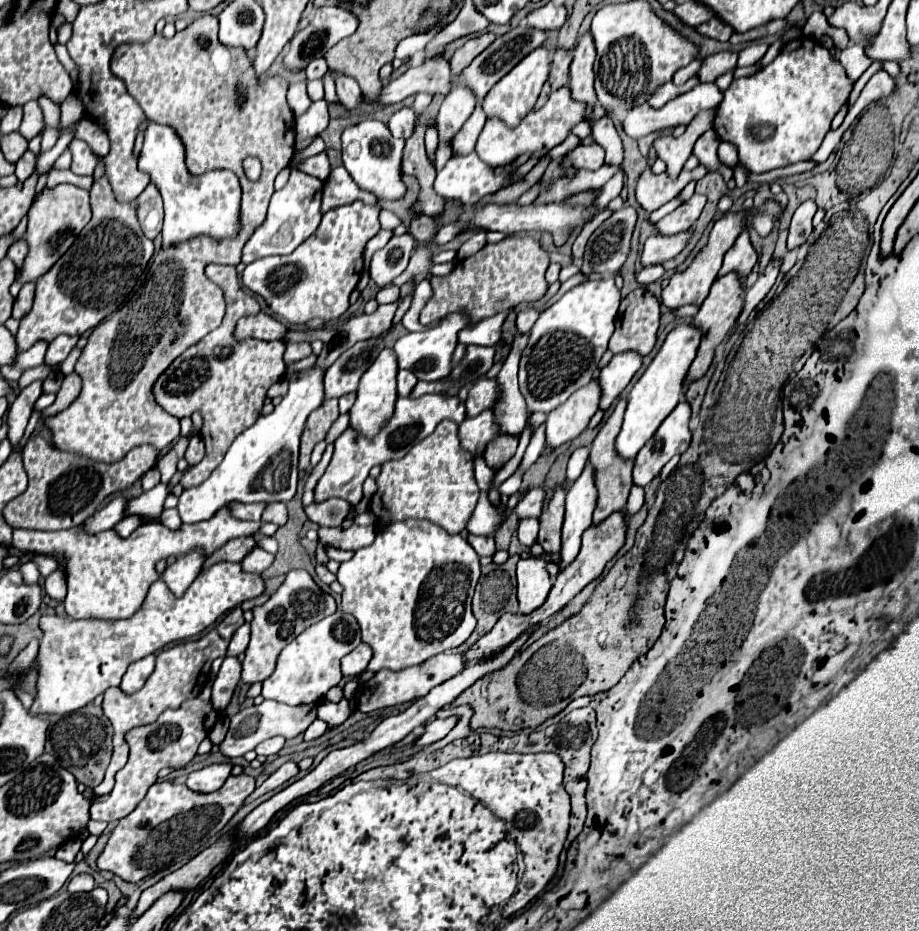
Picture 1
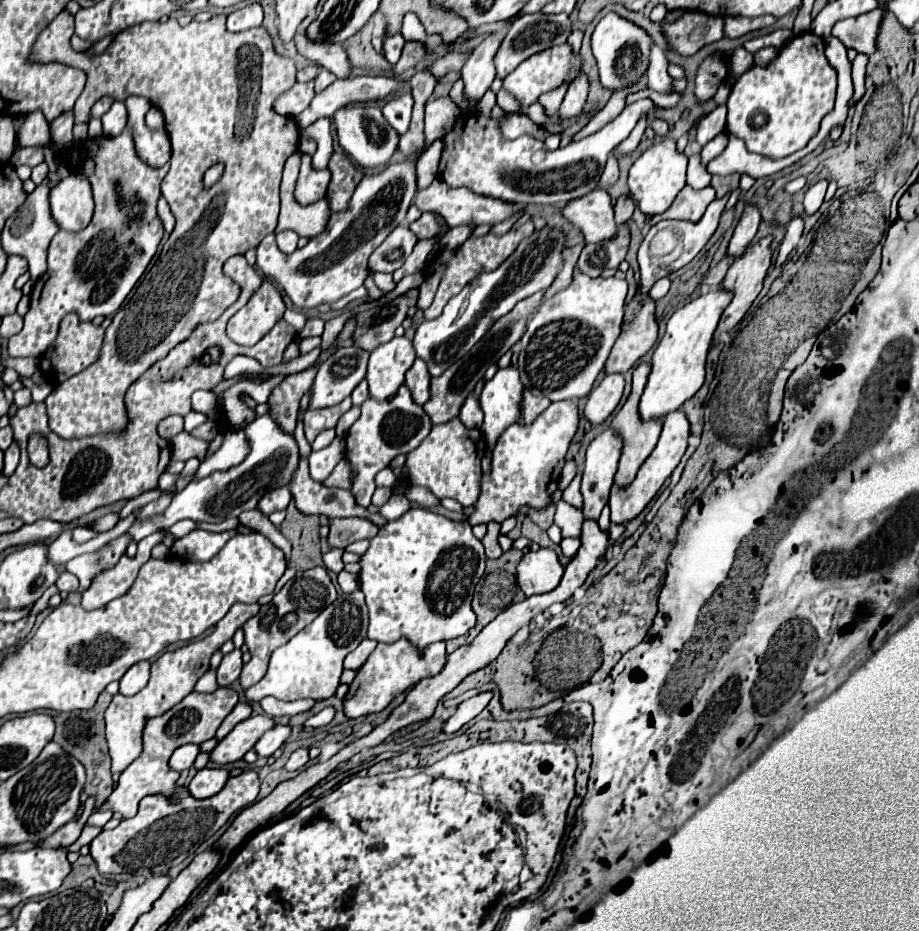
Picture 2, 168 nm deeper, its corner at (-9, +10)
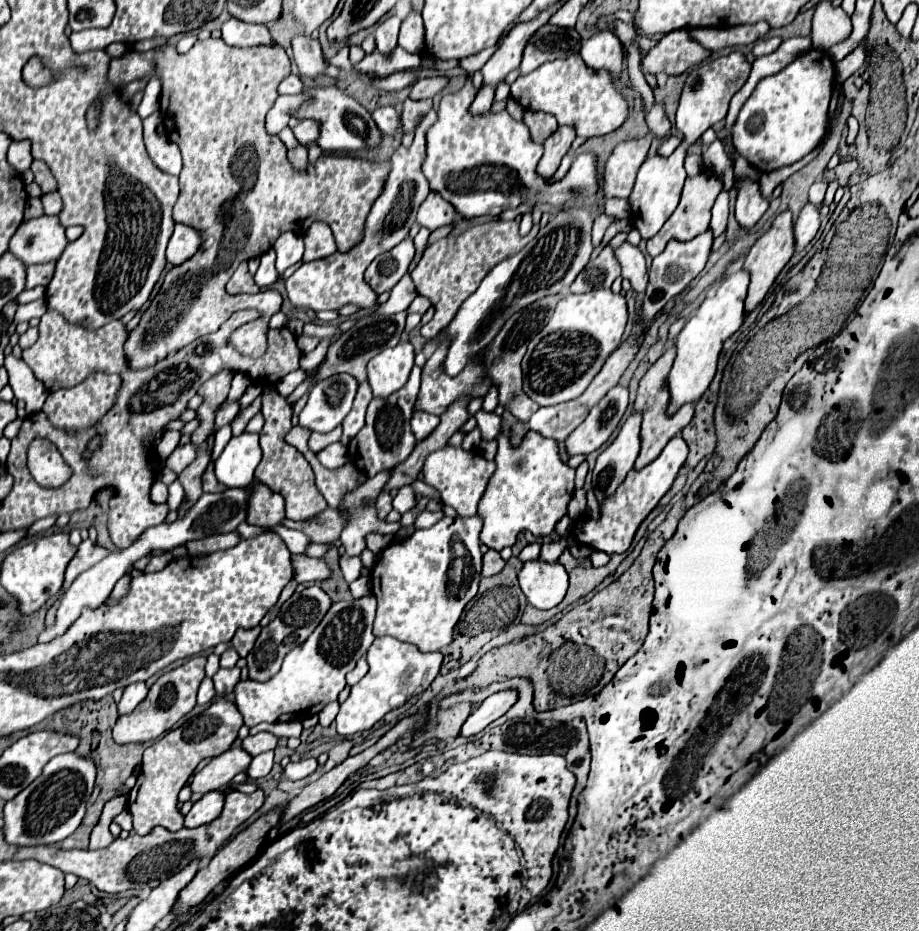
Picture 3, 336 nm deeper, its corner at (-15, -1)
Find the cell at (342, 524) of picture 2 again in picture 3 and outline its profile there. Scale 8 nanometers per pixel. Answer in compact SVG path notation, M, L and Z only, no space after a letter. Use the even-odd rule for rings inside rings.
M372 533L372 535L366 537L366 545L368 545L368 549L370 549L374 555L378 555L380 551L384 551L384 547L392 545L395 541L397 541L397 537L394 537L394 535Z

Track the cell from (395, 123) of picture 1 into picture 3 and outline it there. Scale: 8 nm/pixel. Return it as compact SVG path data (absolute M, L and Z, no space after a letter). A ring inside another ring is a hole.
M378 107L372 117L382 133L394 133L400 127L400 113L394 107Z

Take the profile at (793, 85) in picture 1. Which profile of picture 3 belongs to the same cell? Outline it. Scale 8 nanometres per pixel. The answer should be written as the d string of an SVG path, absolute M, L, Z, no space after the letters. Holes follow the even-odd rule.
M808 49L776 75L762 79L742 105L734 125L736 151L760 173L792 165L806 157L826 131L828 103L834 87L834 61L826 51Z

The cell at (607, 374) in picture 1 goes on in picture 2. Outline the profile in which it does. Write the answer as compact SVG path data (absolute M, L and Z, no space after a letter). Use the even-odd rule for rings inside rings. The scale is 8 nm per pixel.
M608 374L600 382L600 386L596 386L590 392L588 402L584 406L584 418L590 420L592 424L604 422L618 406L620 398L622 398L622 390L624 390L624 376L622 374Z

